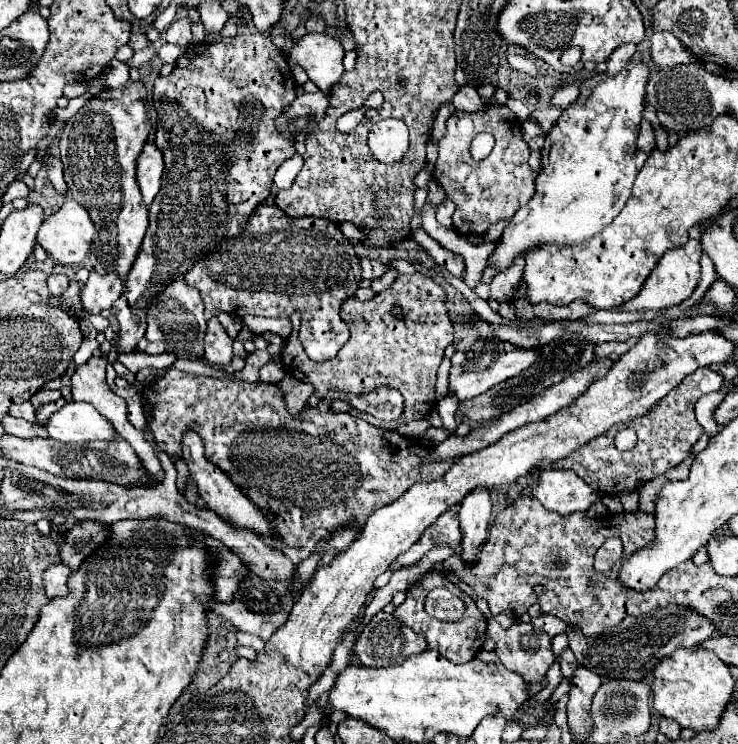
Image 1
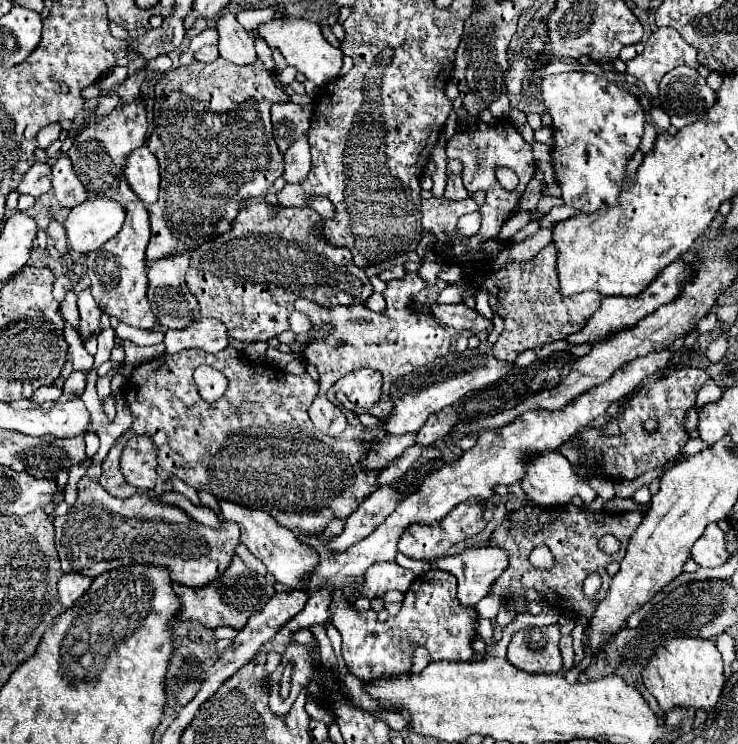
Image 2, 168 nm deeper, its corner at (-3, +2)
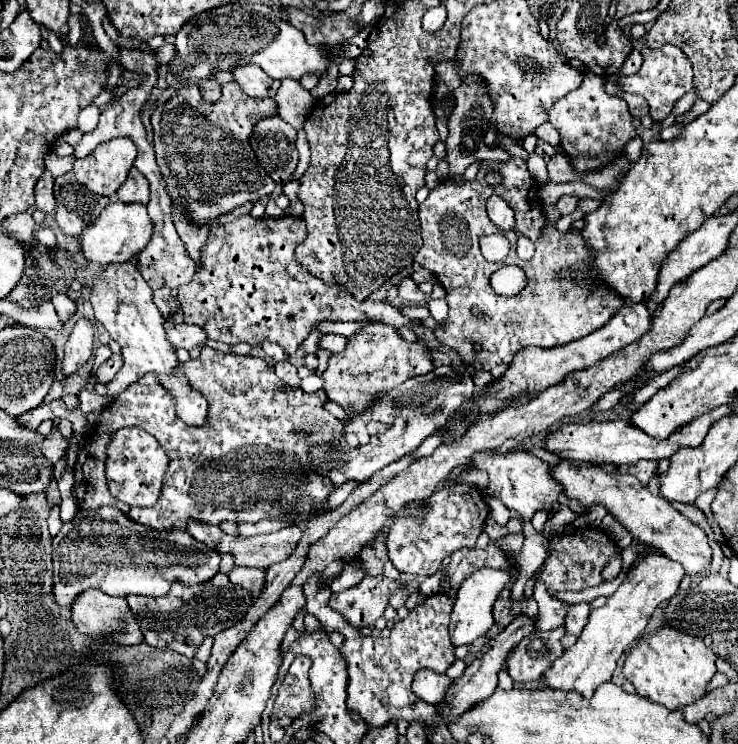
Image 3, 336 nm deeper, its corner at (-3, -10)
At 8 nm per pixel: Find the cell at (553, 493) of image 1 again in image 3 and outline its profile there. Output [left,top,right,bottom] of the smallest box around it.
[471,452,562,522]

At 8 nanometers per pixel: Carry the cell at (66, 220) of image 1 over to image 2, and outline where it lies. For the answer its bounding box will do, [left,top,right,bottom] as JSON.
[64,198,124,254]

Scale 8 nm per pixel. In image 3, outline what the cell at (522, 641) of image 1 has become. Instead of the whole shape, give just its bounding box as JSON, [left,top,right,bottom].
[510,626,564,682]

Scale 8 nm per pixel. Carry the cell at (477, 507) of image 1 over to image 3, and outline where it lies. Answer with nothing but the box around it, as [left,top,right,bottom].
[450,568,510,646]

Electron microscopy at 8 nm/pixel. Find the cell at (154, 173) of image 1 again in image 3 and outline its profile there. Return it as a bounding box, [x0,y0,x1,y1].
[116,168,150,204]

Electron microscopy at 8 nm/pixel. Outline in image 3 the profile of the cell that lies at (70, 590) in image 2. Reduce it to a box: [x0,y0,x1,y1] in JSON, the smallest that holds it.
[72,590,144,646]

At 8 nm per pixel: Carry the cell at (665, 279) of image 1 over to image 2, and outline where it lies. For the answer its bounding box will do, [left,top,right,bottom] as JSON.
[568,258,686,344]

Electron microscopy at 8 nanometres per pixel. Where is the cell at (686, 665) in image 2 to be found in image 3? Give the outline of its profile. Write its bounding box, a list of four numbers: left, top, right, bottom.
[624,624,716,710]

